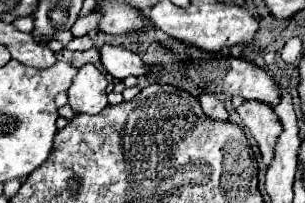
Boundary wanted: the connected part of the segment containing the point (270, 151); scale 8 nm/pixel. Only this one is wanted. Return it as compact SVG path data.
M247 100L241 108L237 108L237 114L241 116L243 124L257 140L259 150L263 154L263 162L265 166L269 166L275 156L275 144L279 140L279 134L283 132L277 114L273 112L271 106L263 102L251 102L251 100Z

